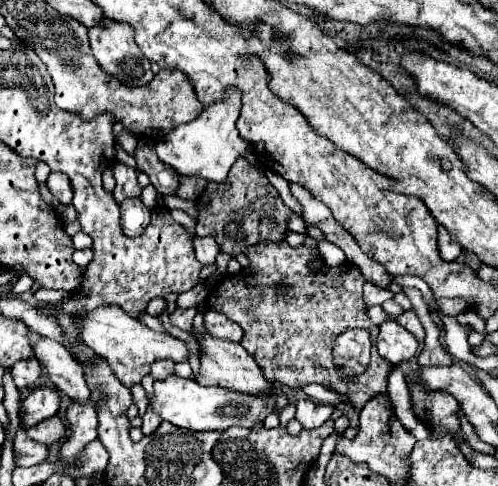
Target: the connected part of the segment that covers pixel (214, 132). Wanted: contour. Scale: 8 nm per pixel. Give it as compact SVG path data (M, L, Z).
M226 88L224 96L204 108L196 120L190 124L182 124L180 128L174 128L168 132L168 136L154 146L156 156L160 162L172 166L178 174L184 176L200 176L204 180L212 182L224 182L228 176L228 170L238 158L252 158L252 164L256 162L256 156L252 154L252 146L240 136L236 128L236 120L240 116L240 90L238 88Z

